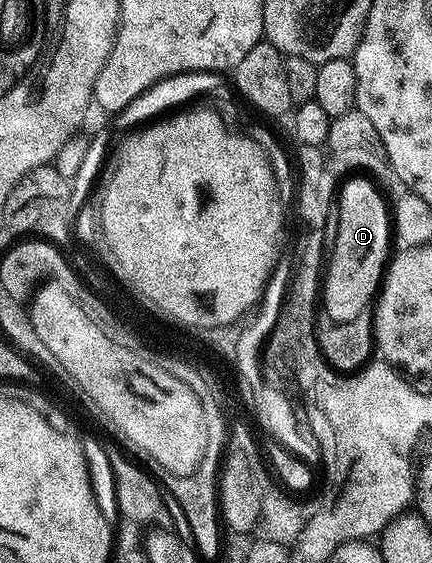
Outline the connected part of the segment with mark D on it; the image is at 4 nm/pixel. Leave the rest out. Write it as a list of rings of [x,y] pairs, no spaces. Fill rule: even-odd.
[[[349,178],[345,183],[340,183],[339,193],[335,198],[335,220],[336,216],[337,235],[331,238],[333,255],[328,255],[327,269],[323,274],[323,310],[325,308],[329,313],[329,322],[346,322],[355,320],[359,312],[367,309],[382,285],[383,271],[391,254],[391,210],[387,202],[385,206],[385,198],[377,191],[375,183],[368,182],[365,178]]]

